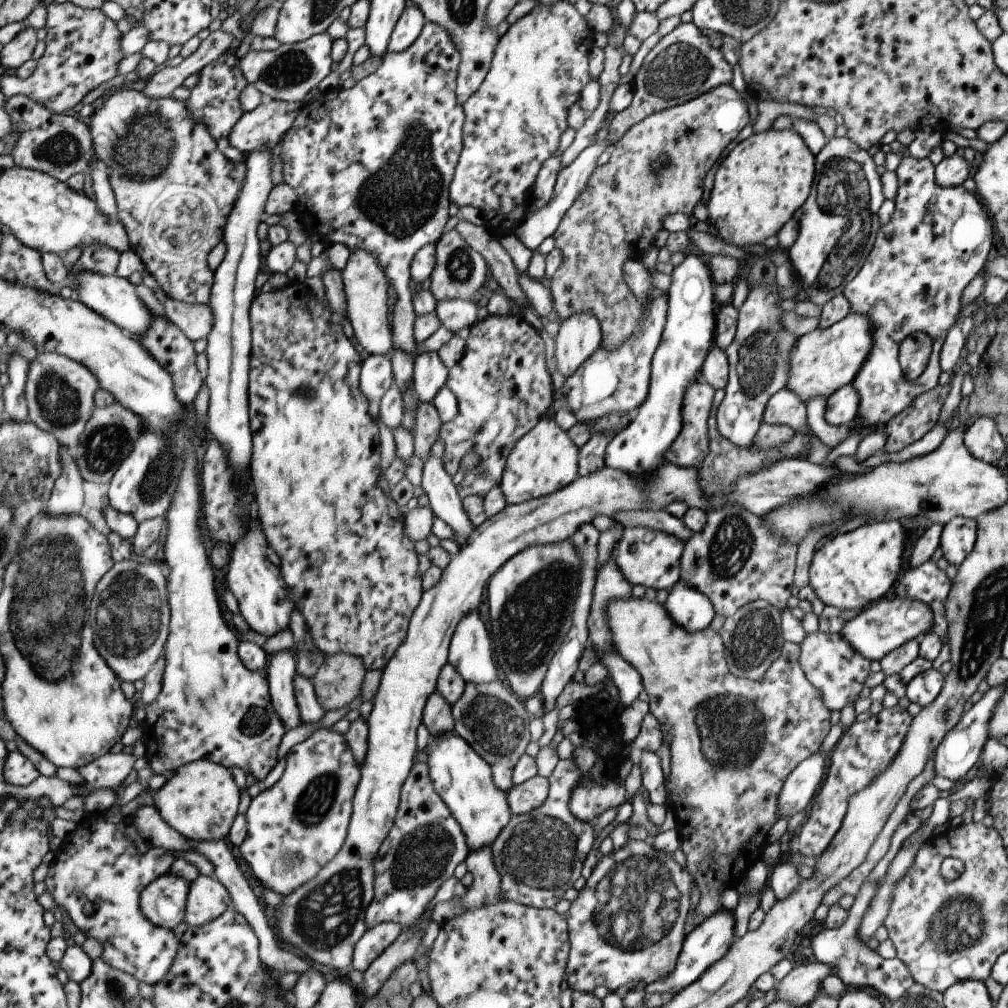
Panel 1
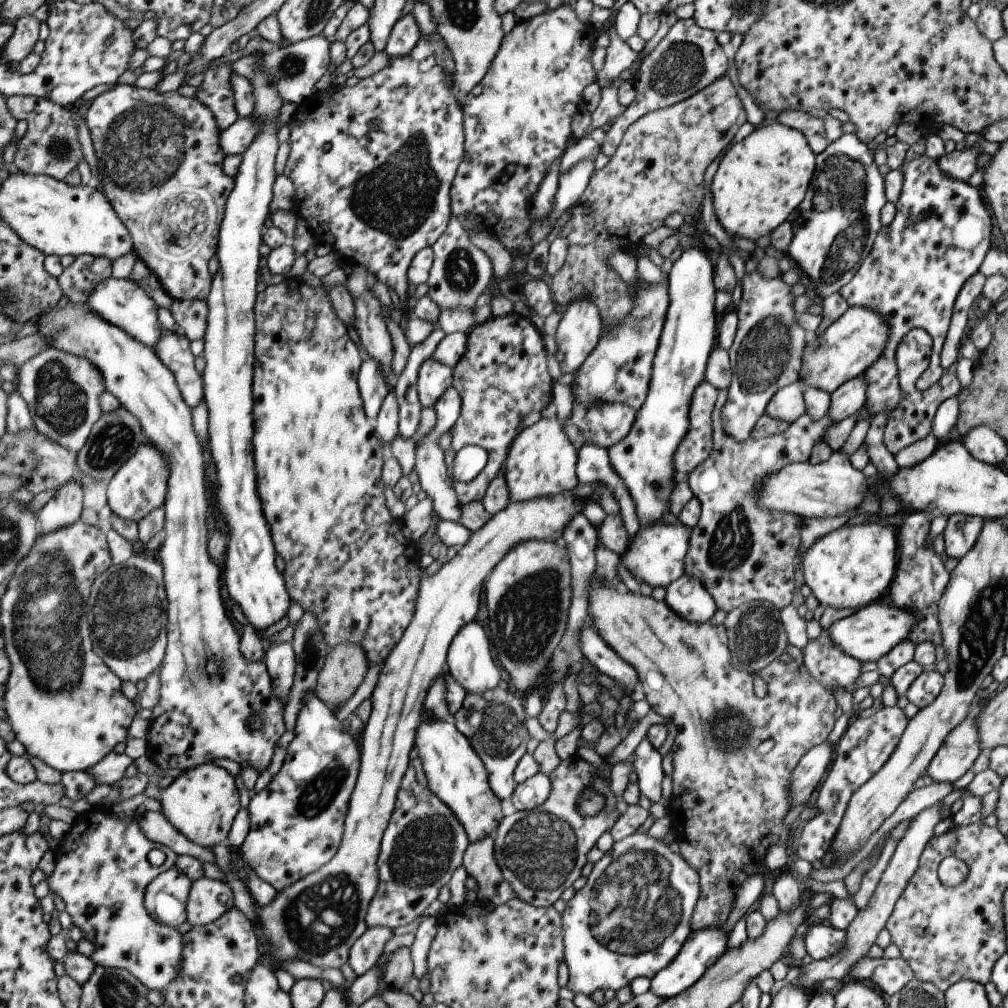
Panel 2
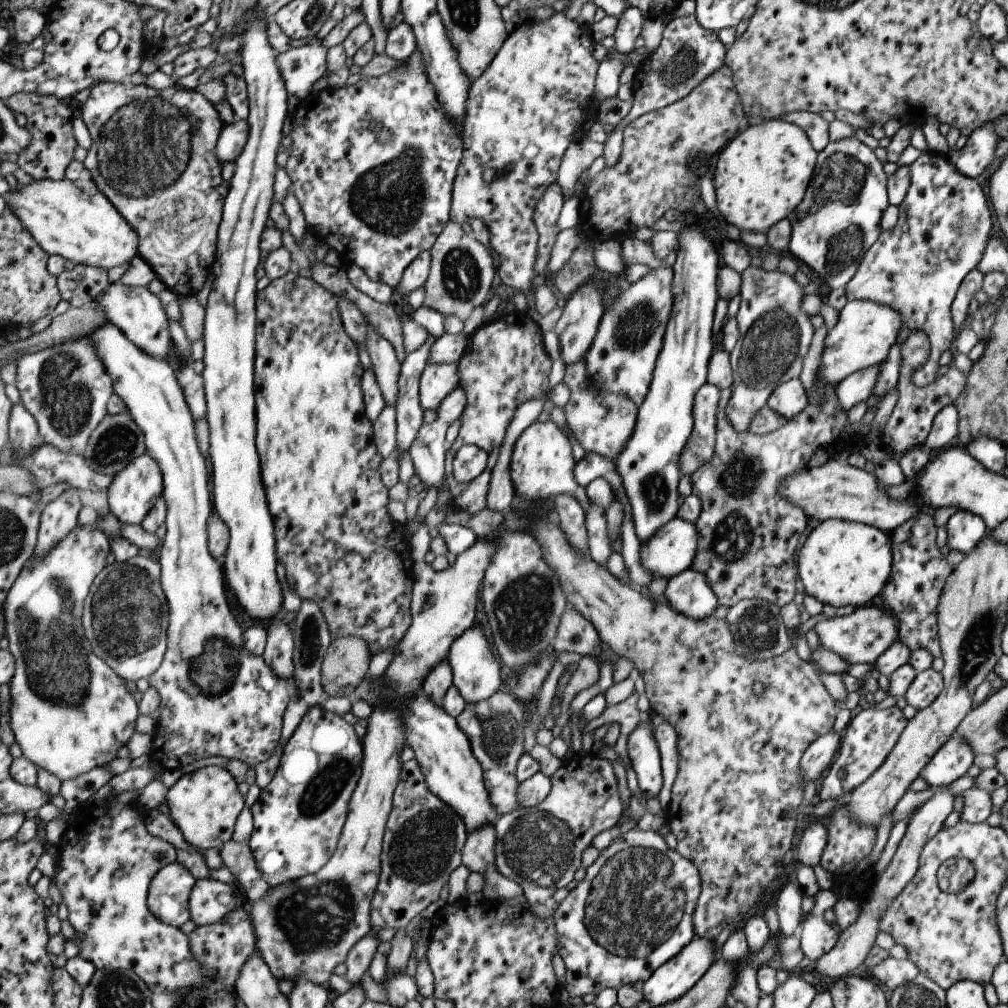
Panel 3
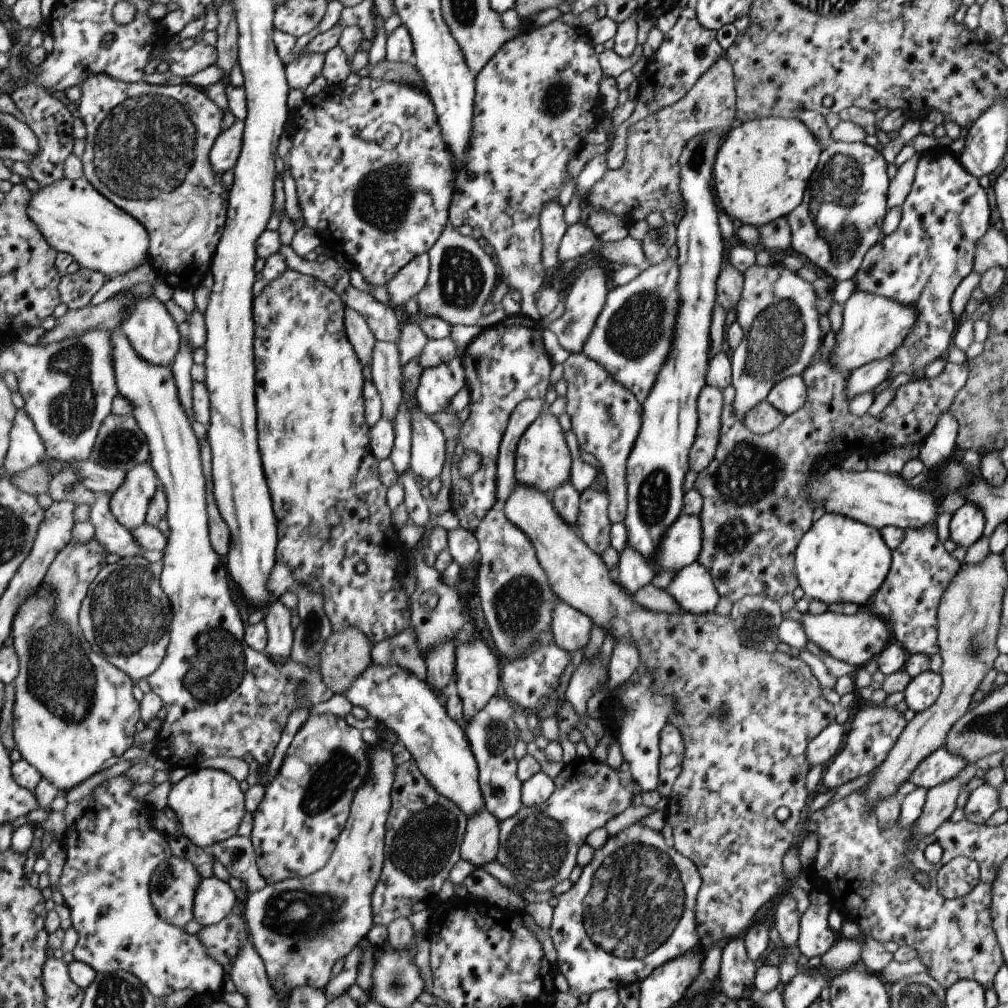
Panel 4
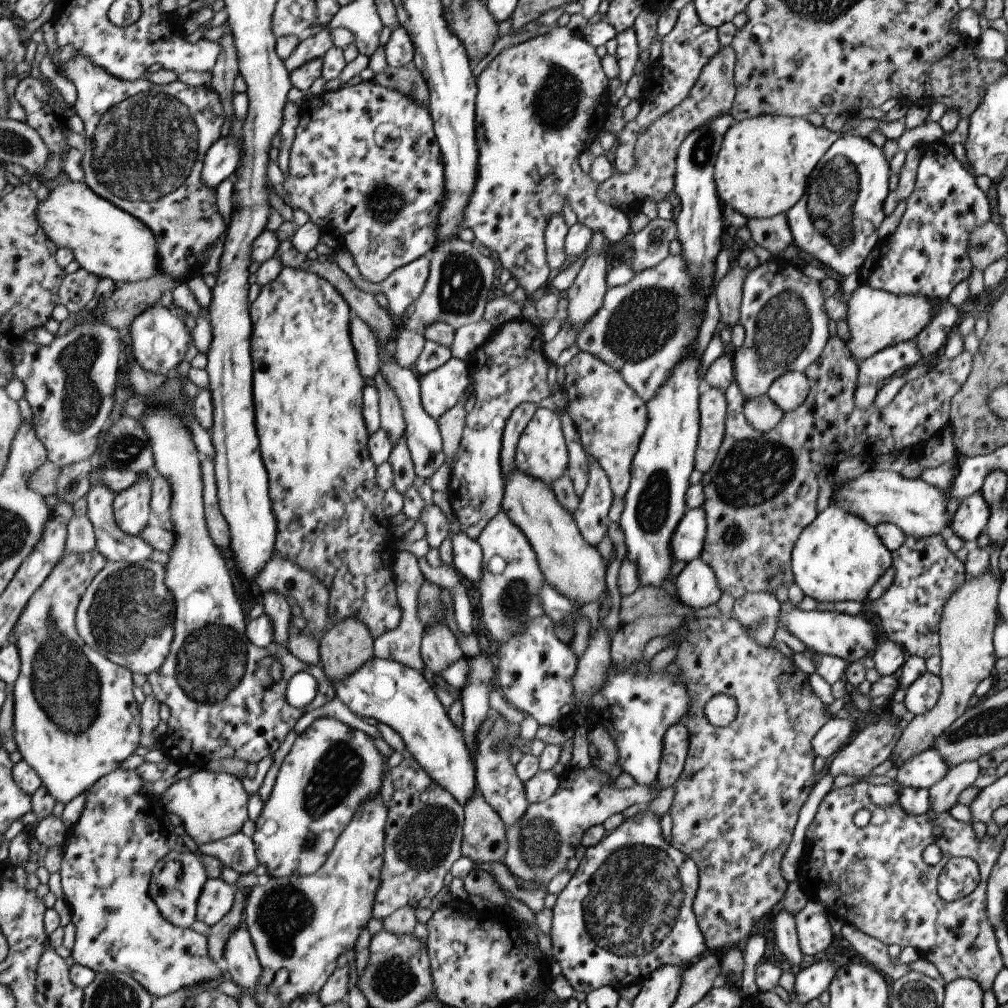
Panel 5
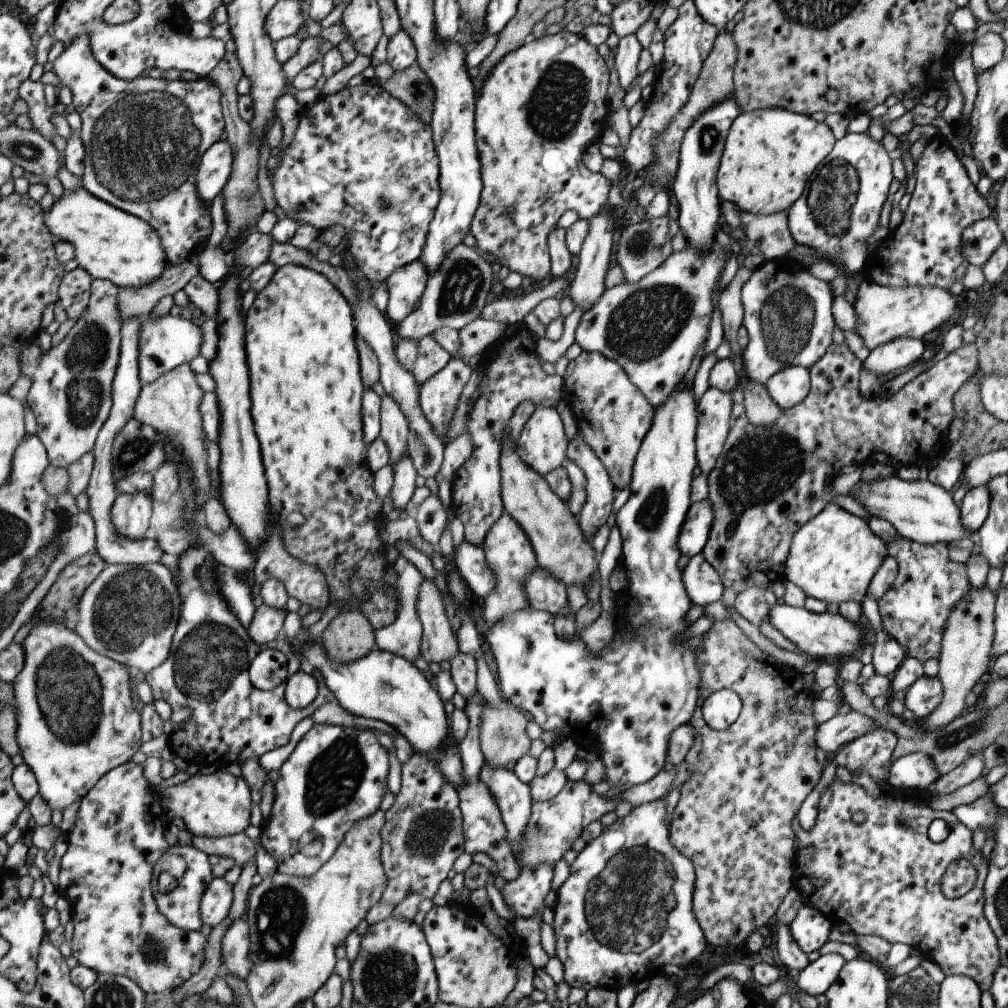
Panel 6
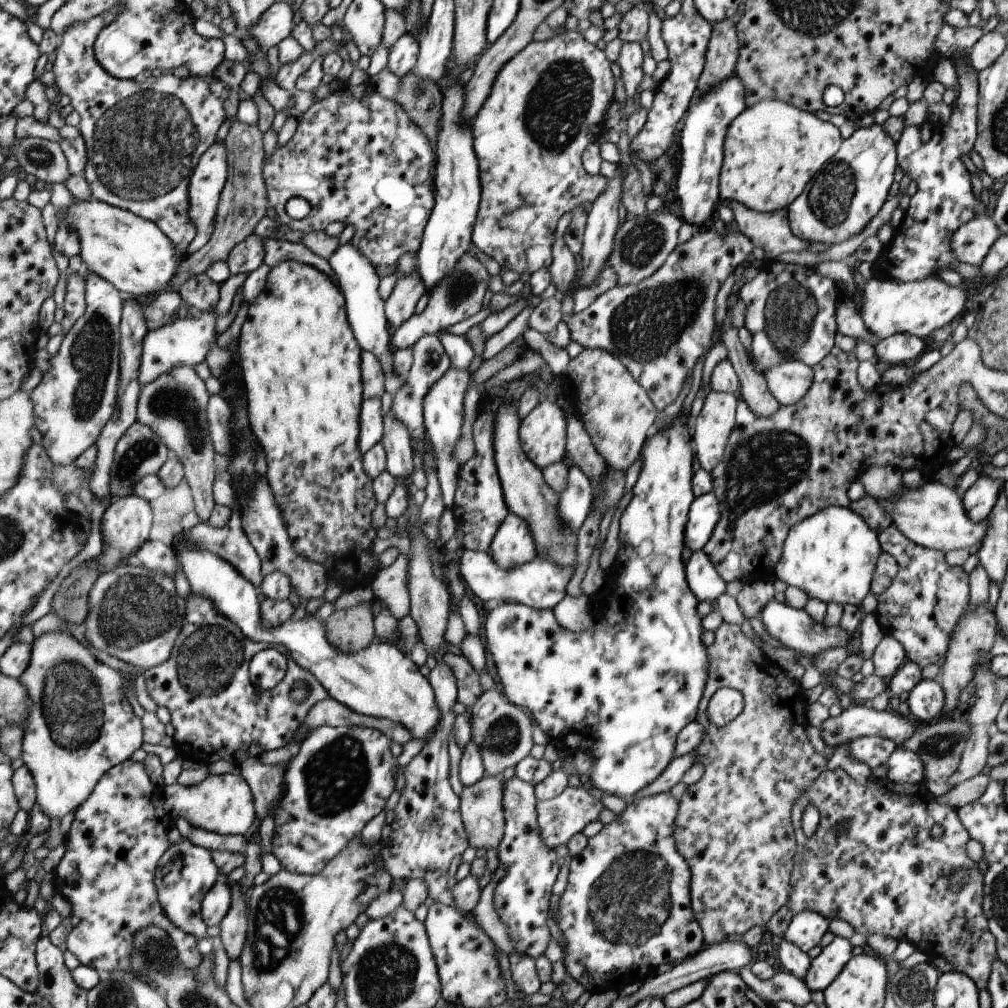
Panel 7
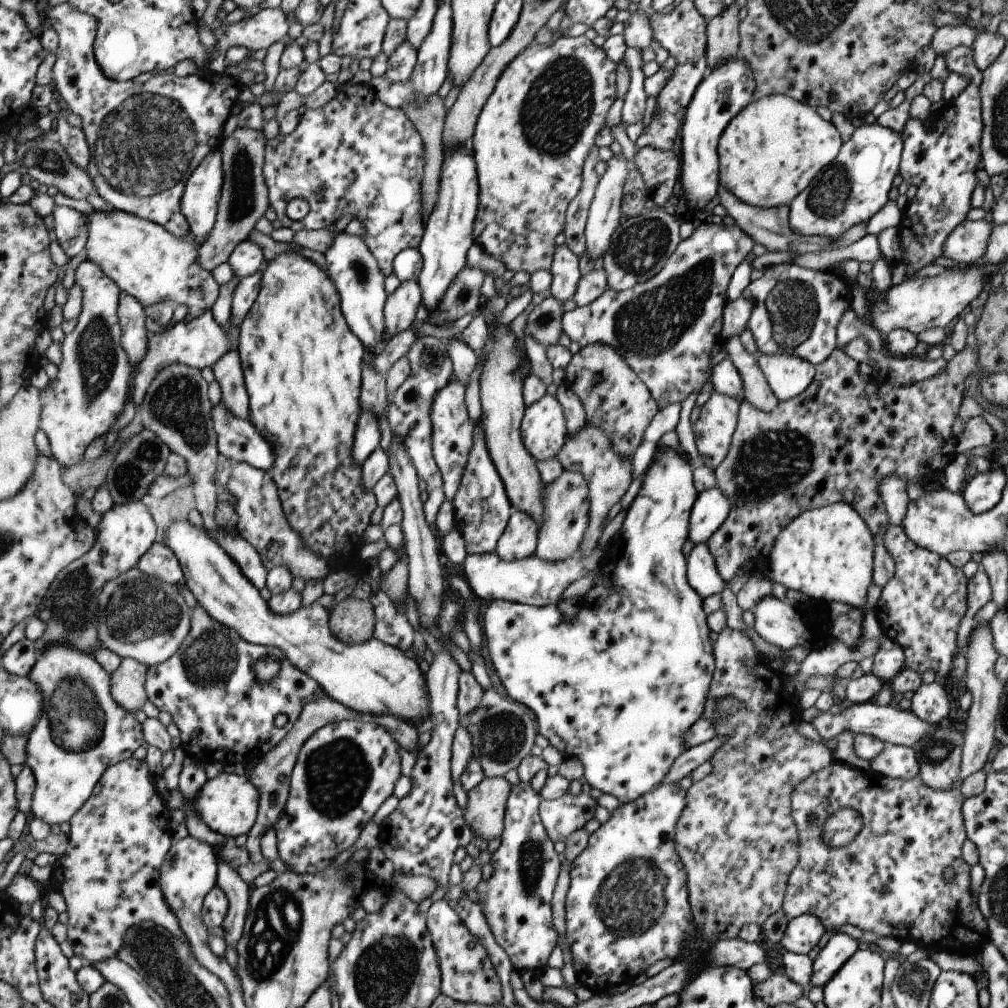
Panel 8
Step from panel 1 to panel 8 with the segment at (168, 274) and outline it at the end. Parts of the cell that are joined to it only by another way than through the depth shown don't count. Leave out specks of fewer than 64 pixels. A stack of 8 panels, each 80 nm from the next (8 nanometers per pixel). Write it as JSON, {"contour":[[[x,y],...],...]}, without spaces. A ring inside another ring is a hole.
{"contour":[[[69,2],[50,8],[47,7],[46,4],[43,14],[45,15],[47,23],[53,22],[51,26],[55,28],[59,36],[59,46],[56,50],[58,57],[53,69],[54,89],[56,94],[66,101],[69,110],[81,117],[81,128],[85,131],[91,149],[91,162],[89,163],[87,172],[95,183],[96,192],[98,192],[113,209],[142,216],[153,222],[160,223],[161,226],[164,226],[168,231],[171,231],[178,237],[187,237],[192,232],[192,227],[189,224],[188,218],[185,218],[184,211],[182,210],[182,198],[185,194],[186,186],[192,174],[196,172],[196,168],[201,164],[201,161],[205,157],[208,157],[214,150],[221,150],[223,147],[224,139],[221,136],[221,130],[223,130],[227,118],[232,115],[231,110],[233,110],[233,106],[235,106],[235,103],[238,101],[237,96],[239,96],[239,88],[242,87],[243,84],[241,84],[237,78],[230,77],[225,74],[225,72],[215,73],[209,70],[197,71],[186,77],[175,76],[173,70],[169,70],[167,74],[163,72],[155,74],[155,76],[148,75],[143,79],[118,81],[117,79],[109,78],[99,66],[96,59],[95,44],[100,25],[98,18],[95,18],[93,15],[85,14],[83,11],[79,10],[79,8],[73,7]]]}

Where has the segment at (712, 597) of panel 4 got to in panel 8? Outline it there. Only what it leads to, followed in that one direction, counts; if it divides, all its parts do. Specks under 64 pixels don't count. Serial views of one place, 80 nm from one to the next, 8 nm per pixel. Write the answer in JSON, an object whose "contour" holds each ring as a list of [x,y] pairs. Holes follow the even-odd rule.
{"contour":[[[704,543],[693,545],[686,559],[686,577],[689,586],[701,599],[720,593],[726,586],[717,572],[708,546]]]}

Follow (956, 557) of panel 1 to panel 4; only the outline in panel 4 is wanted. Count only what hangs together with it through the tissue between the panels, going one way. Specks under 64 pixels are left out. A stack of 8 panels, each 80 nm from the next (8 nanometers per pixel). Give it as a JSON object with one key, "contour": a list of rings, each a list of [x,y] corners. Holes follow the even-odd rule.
{"contour":[[[963,503],[953,514],[948,526],[948,537],[967,550],[979,537],[985,533],[983,513],[971,503]]]}

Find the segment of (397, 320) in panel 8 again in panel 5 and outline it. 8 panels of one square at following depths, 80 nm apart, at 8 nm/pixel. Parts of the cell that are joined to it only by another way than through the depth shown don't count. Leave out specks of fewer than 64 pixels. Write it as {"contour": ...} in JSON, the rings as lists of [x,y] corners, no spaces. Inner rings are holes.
{"contour":[[[428,257],[412,260],[410,263],[396,268],[391,276],[381,281],[381,293],[387,299],[387,310],[392,318],[399,319],[406,312],[407,306],[421,294],[428,277]]]}

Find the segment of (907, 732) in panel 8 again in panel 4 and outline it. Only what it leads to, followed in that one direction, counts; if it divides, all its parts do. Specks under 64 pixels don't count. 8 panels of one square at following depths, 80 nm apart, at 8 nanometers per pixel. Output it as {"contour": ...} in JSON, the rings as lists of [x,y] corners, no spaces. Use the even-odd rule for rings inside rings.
{"contour":[[[828,724],[813,740],[808,742],[805,758],[810,767],[822,766],[824,768],[837,754],[844,741],[845,725]]]}

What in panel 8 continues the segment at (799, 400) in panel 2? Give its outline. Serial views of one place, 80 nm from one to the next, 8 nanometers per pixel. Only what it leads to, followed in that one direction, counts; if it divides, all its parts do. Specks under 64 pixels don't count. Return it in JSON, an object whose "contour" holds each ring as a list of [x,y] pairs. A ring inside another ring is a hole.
{"contour":[[[758,354],[756,361],[778,401],[789,400],[801,394],[814,375],[814,366],[793,354]]]}

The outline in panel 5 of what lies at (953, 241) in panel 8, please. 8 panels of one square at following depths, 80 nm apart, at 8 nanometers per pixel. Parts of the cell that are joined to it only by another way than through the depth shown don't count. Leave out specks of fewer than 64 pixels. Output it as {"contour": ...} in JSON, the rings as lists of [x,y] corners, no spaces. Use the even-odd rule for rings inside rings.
{"contour":[[[990,220],[969,235],[968,257],[973,269],[982,272],[992,262],[1005,258],[1006,252],[1004,232]]]}

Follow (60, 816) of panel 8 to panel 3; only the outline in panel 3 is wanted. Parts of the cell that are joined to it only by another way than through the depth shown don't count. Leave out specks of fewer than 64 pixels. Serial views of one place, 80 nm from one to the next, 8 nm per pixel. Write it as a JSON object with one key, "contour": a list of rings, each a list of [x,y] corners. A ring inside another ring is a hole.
{"contour":[[[77,525],[46,557],[31,557],[21,571],[7,600],[6,638],[9,650],[16,660],[16,669],[11,680],[12,727],[16,742],[23,754],[38,768],[56,774],[62,782],[84,775],[97,767],[105,767],[121,746],[127,746],[136,733],[139,704],[127,690],[127,682],[97,656],[92,642],[86,637],[84,627],[84,602],[91,594],[92,584],[105,570],[107,558],[112,553],[110,538],[92,525]]]}

